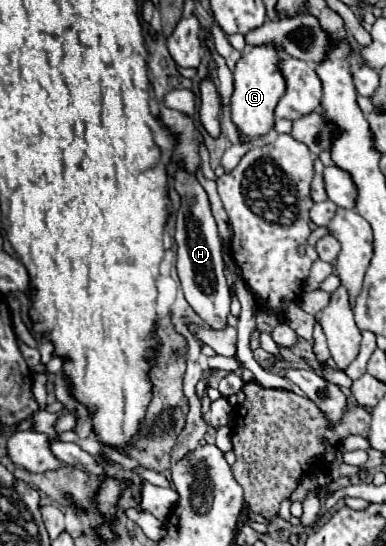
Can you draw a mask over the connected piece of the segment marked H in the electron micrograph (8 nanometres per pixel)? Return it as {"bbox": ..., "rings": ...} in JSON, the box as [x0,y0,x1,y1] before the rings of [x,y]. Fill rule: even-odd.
{"bbox":[174,166,230,330],"rings":[[[184,166],[178,168],[174,174],[174,190],[180,196],[180,208],[176,210],[176,234],[174,234],[176,256],[178,256],[176,260],[178,278],[182,282],[184,296],[188,304],[194,308],[194,312],[210,328],[220,330],[226,326],[226,316],[230,312],[230,288],[224,274],[222,242],[210,210],[210,202],[202,184]]]}

